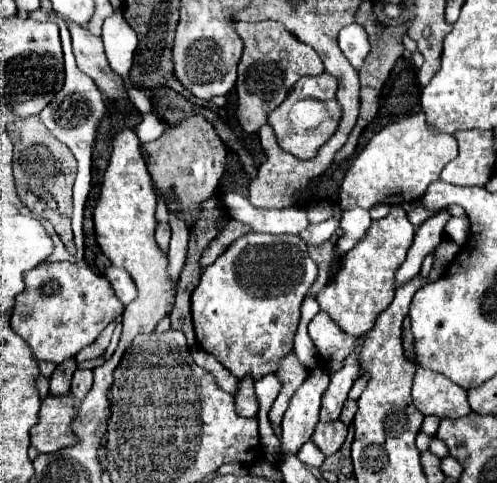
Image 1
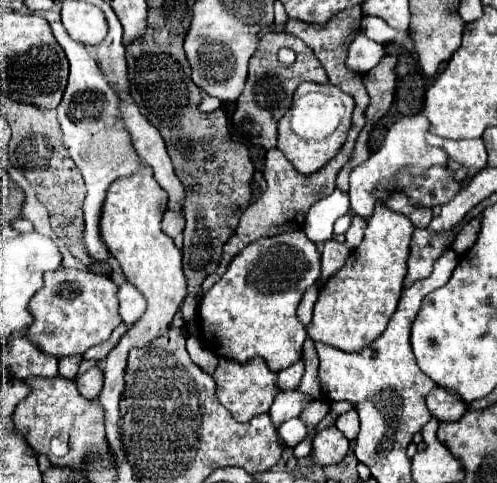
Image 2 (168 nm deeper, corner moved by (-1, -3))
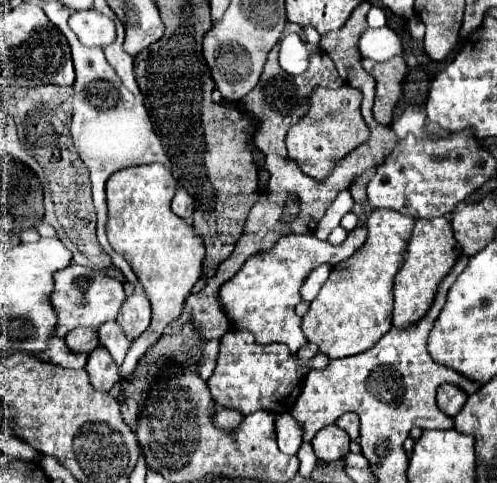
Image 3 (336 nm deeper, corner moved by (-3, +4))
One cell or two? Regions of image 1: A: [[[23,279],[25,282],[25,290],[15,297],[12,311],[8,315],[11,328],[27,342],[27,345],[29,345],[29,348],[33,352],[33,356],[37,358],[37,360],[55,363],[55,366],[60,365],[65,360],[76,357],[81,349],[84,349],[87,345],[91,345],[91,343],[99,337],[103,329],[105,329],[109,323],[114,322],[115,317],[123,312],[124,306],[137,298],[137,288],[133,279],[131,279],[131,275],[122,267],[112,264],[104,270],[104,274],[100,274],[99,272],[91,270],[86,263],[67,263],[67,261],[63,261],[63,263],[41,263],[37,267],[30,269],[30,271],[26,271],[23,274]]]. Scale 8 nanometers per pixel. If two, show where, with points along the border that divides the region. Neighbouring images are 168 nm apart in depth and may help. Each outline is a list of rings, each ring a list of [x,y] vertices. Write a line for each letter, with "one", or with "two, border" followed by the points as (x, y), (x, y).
A: two, border (104, 274), (103, 276), (123, 306)

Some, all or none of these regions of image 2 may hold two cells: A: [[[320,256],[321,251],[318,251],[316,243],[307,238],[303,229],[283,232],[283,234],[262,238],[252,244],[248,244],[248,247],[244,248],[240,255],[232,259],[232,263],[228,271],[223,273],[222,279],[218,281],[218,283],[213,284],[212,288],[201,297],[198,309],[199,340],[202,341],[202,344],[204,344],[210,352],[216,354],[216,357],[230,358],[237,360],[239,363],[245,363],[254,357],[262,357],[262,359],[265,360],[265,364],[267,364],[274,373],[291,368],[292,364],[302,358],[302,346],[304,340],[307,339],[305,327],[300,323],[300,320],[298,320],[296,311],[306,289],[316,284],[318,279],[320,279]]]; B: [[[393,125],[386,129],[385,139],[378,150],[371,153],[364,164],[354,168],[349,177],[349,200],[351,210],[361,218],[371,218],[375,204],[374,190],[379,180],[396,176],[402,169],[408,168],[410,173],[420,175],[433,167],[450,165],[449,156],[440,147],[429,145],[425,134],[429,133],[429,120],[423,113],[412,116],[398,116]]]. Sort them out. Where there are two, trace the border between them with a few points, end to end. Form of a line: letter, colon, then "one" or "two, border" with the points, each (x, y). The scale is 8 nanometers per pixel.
A: one
B: one

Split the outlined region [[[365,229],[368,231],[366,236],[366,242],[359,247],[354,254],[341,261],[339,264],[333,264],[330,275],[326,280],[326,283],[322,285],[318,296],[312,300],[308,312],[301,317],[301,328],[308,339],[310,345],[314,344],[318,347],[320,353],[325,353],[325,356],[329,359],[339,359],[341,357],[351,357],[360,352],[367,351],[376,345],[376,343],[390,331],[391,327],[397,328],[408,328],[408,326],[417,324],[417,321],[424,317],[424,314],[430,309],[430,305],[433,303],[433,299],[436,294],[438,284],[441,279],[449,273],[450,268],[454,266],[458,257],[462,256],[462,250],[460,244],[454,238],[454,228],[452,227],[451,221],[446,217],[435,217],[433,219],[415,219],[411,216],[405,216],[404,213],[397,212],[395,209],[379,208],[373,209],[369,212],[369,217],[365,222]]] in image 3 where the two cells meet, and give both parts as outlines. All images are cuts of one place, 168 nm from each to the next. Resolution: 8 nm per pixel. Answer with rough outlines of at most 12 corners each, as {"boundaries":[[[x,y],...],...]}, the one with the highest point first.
{"boundaries":[[[369,212],[366,242],[332,265],[301,317],[329,359],[393,327],[394,279],[415,221]],[[444,216],[416,219],[394,279],[394,327],[424,317],[460,256]]]}

